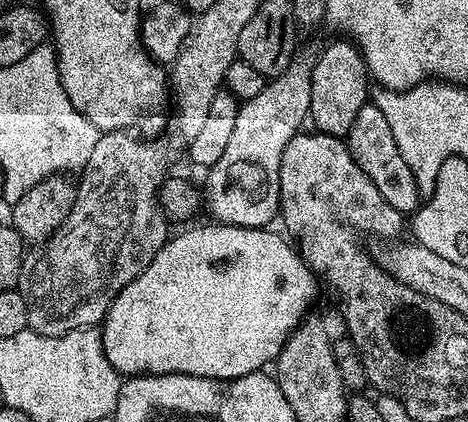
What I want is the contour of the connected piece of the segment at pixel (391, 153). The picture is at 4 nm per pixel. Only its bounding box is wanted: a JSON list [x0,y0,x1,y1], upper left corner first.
[346,101,422,213]

